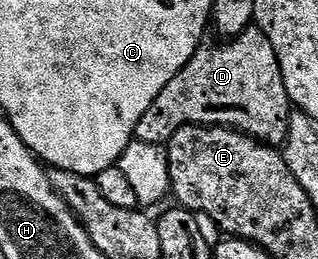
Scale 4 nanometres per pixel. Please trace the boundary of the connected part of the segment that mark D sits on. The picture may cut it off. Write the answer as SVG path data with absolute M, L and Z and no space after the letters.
M256 24L244 30L239 36L228 40L206 40L201 47L187 60L187 64L159 96L155 96L155 104L143 112L143 120L137 125L136 141L164 146L184 126L227 126L240 128L244 133L258 138L260 142L274 148L281 148L288 136L288 122L291 103L287 84L283 84L283 72L279 68L279 56L275 56L275 47L271 40Z

